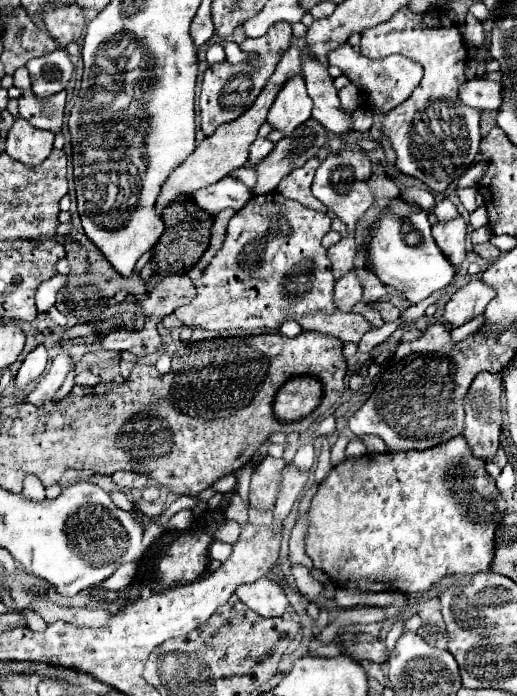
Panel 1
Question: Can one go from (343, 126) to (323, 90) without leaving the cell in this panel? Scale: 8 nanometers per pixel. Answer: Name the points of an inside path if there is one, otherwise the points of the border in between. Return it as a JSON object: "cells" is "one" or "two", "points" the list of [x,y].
{"cells":"one","points":[[330,114]]}

